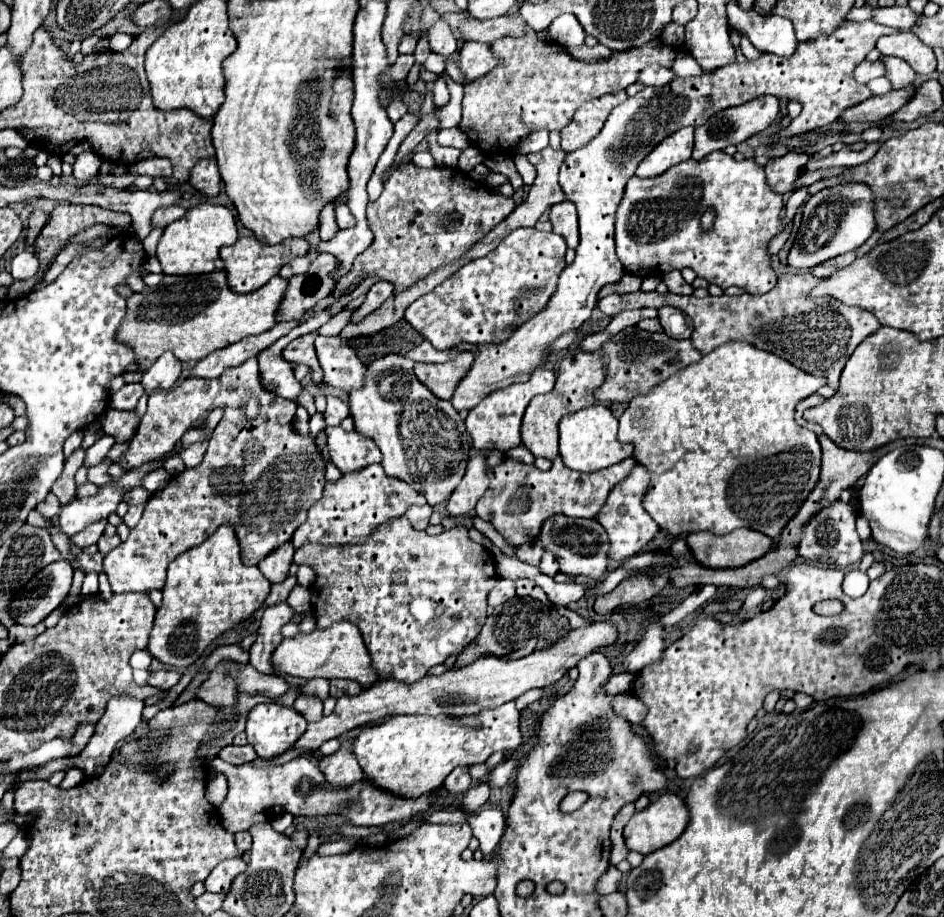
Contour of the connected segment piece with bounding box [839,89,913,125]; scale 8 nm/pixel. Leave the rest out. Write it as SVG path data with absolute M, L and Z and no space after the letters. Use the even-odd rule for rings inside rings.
M903 89L903 91L891 91L881 97L871 97L863 101L861 105L849 107L839 121L849 125L855 121L867 121L867 123L877 123L881 119L887 119L889 115L897 113L903 105L907 105L913 97L913 89Z

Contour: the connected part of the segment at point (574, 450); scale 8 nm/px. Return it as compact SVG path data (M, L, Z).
M597 403L589 409L581 409L569 417L563 417L559 431L559 455L563 459L563 465L579 471L579 473L593 473L605 467L611 467L615 463L621 463L623 459L633 455L633 445L623 445L617 441L617 425L619 421L613 417L609 407Z

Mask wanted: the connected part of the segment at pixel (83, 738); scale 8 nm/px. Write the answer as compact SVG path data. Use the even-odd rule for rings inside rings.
M86 723L78 727L74 737L72 738L73 748L69 751L69 757L67 757L67 759L73 759L73 757L77 757L77 755L79 755L88 743L91 735L93 735L95 725L96 724L93 723Z

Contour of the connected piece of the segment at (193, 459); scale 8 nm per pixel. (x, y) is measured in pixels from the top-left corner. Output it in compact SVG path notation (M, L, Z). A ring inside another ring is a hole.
M207 439L205 441L197 441L197 443L193 443L193 445L189 445L183 453L179 453L181 455L181 459L185 461L185 467L195 467L195 465L199 465L201 461L203 461L203 455L205 455L205 451L207 451Z

